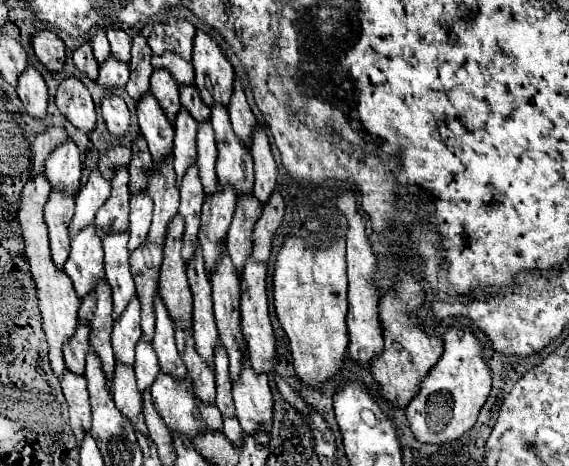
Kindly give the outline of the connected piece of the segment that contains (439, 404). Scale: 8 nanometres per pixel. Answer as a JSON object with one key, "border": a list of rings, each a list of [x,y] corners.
{"border":[[[460,325],[452,327],[444,335],[444,353],[440,361],[430,369],[426,379],[422,381],[420,393],[406,407],[406,419],[410,429],[420,443],[450,443],[460,439],[472,425],[488,399],[492,385],[492,377],[488,375],[488,367],[482,359],[482,345],[474,337],[470,329]]]}

